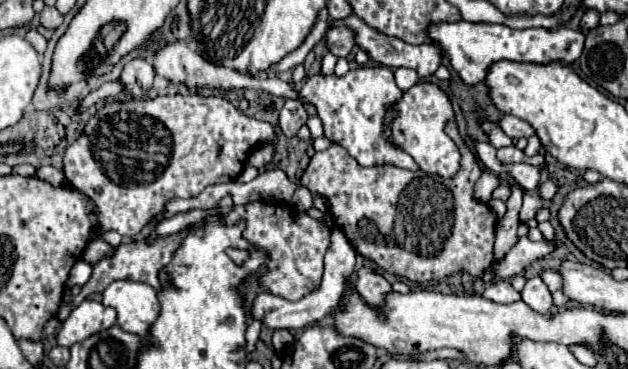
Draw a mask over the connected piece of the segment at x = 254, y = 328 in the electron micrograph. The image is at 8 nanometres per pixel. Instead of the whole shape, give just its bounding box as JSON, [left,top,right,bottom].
[245,319,261,353]

